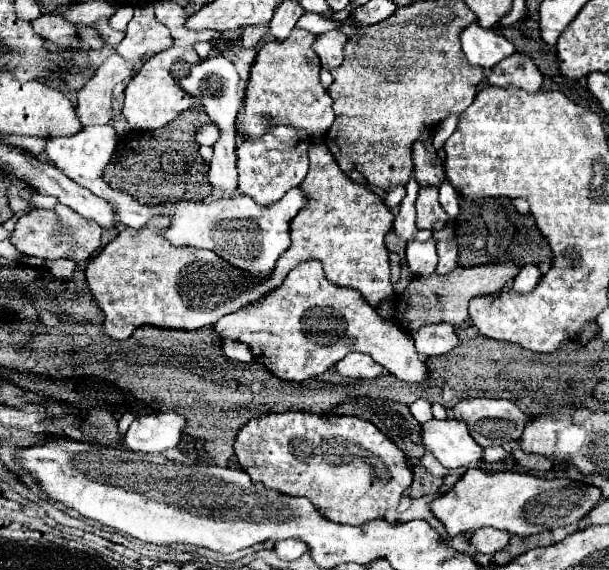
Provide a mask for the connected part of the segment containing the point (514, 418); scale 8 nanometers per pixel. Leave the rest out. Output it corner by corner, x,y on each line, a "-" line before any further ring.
464,399
454,409
454,419
464,421
480,447
504,445
522,435
528,415
508,399

